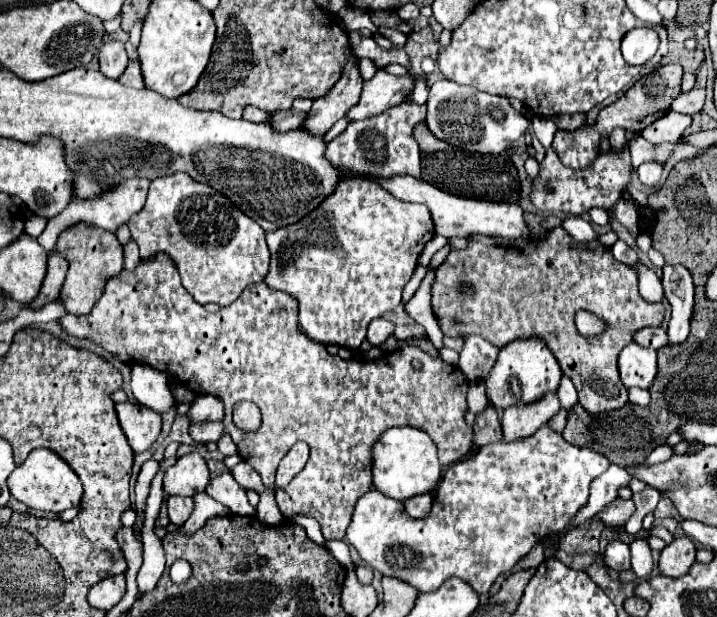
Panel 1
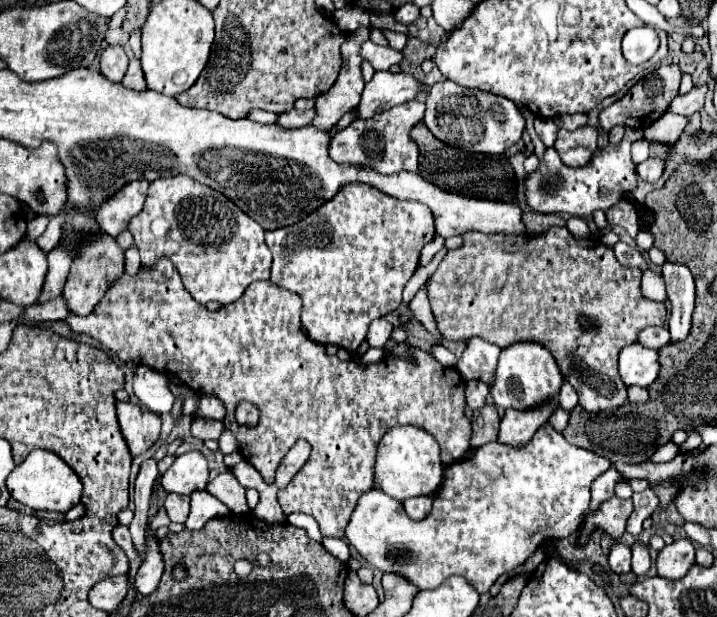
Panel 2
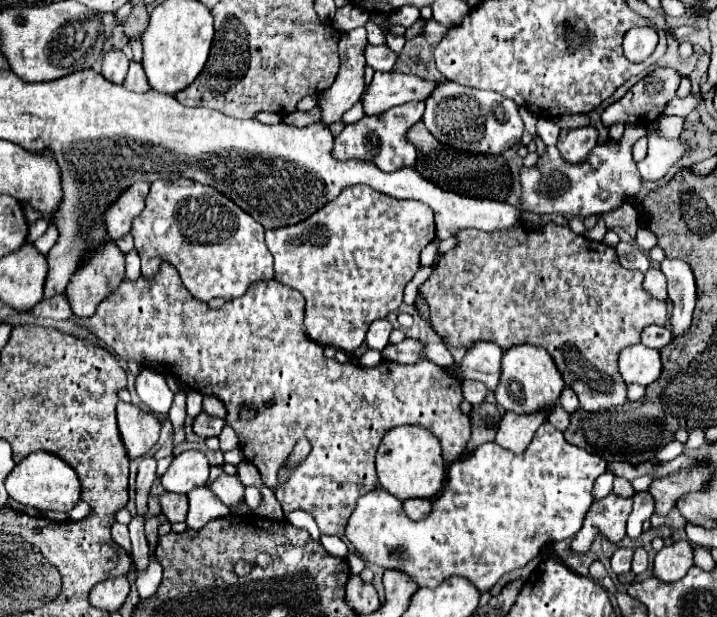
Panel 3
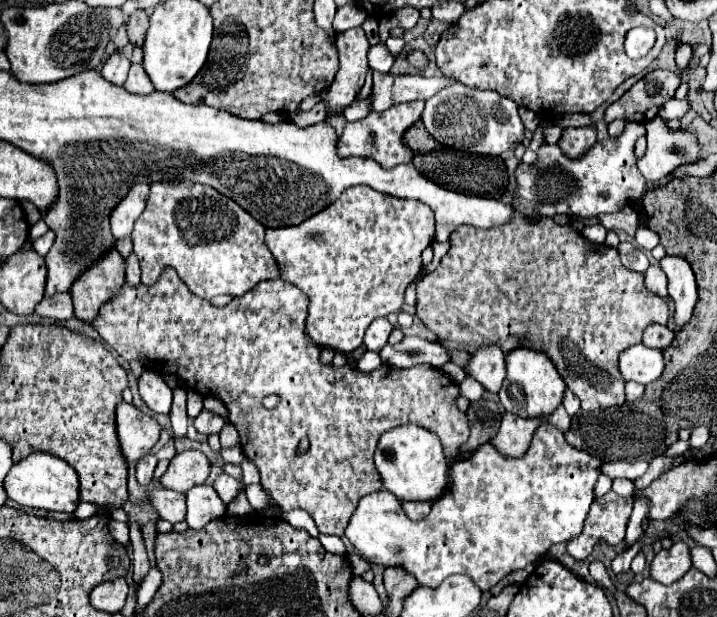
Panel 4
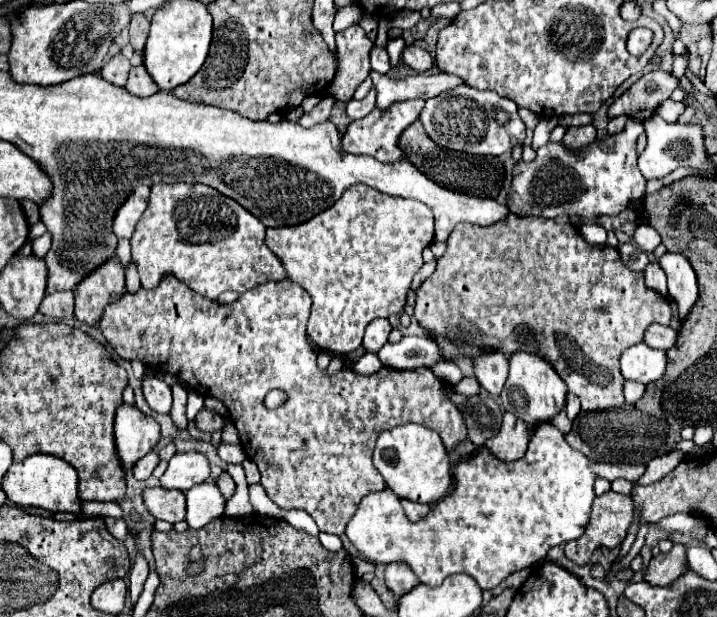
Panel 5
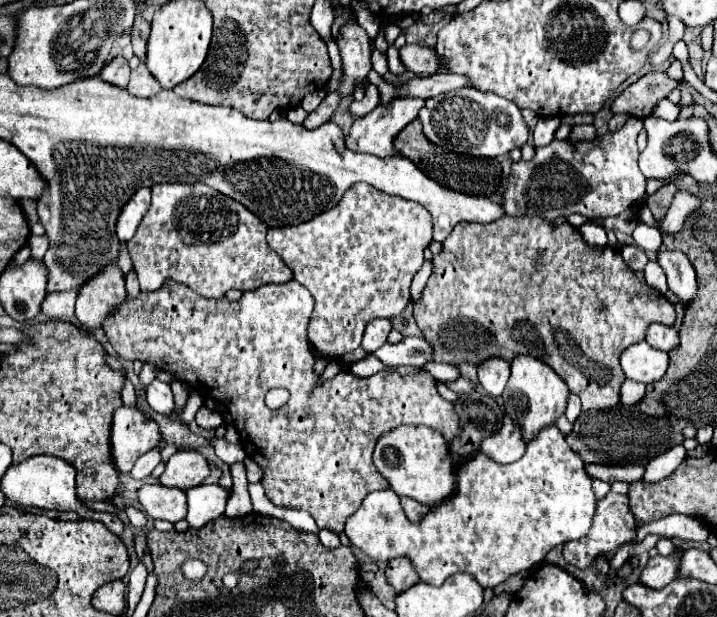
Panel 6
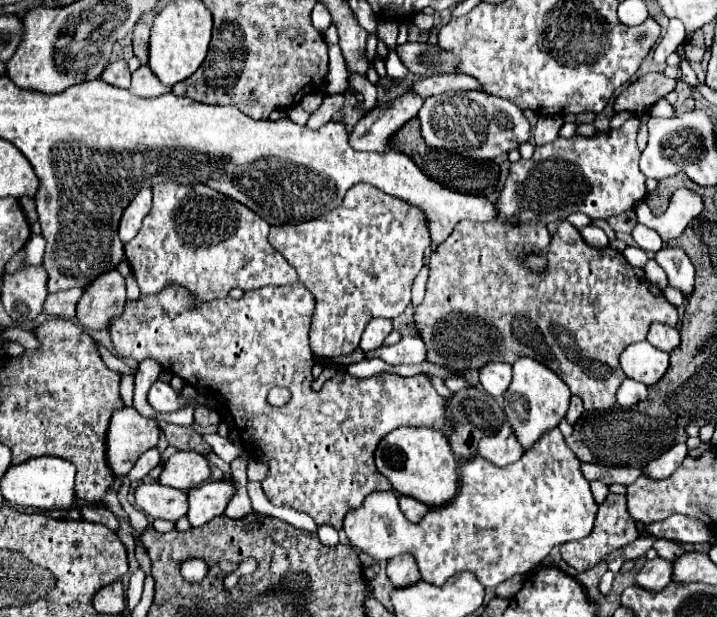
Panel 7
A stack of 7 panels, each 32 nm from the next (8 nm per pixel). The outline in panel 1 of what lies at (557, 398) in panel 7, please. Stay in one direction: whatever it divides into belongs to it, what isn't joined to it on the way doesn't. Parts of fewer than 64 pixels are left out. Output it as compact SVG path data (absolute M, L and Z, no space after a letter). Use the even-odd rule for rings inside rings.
M536 336L536 338L520 338L506 344L498 354L492 372L486 376L484 386L492 406L508 408L508 406L524 406L538 400L546 392L556 392L560 378L562 372L558 360L552 356L550 348L544 346L544 342Z

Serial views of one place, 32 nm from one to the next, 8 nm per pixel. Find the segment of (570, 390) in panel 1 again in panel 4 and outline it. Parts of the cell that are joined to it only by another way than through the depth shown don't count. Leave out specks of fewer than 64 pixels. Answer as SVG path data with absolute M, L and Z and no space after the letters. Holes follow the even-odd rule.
M564 392L564 400L562 400L562 406L566 408L566 412L570 416L574 416L578 410L580 410L580 400L576 400L576 394L574 392Z

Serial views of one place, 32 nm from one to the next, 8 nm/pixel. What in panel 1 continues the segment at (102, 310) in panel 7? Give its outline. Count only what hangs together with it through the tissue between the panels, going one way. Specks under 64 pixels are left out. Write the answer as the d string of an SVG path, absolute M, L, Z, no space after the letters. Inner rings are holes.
M74 224L58 236L56 252L68 260L68 274L60 290L60 302L70 314L88 314L96 300L102 296L104 278L114 276L124 268L122 244L116 234L96 228L92 224Z

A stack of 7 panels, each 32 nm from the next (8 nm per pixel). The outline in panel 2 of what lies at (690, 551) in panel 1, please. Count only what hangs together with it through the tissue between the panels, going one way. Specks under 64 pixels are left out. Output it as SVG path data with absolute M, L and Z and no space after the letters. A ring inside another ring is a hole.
M680 538L674 540L670 546L664 546L656 560L658 576L668 580L682 578L692 564L694 564L694 544L688 538Z

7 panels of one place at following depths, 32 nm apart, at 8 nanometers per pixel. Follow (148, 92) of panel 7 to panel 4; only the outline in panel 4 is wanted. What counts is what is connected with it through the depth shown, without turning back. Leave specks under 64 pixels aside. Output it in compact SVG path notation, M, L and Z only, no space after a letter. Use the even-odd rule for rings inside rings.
M132 64L130 66L130 74L128 74L128 80L124 82L124 88L128 92L136 92L136 94L150 94L154 92L154 86L152 82L148 80L144 68L140 64Z

